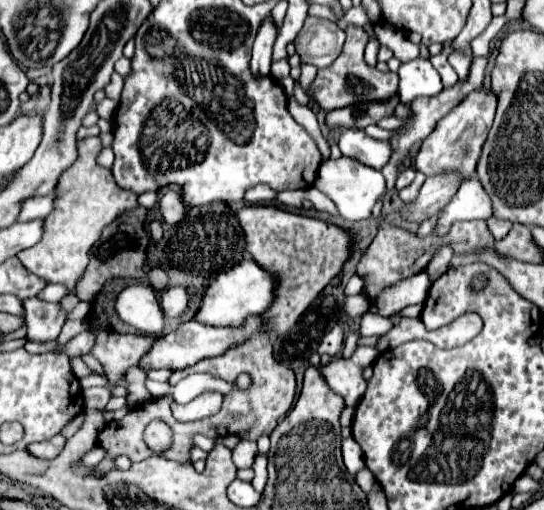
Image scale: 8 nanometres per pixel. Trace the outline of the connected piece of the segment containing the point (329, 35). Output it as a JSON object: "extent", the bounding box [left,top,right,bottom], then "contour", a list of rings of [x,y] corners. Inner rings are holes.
{"extent":[294,17,346,69],"contour":[[[306,17],[294,45],[302,65],[316,65],[318,69],[324,69],[336,61],[344,39],[346,35],[336,23],[320,17]]]}

